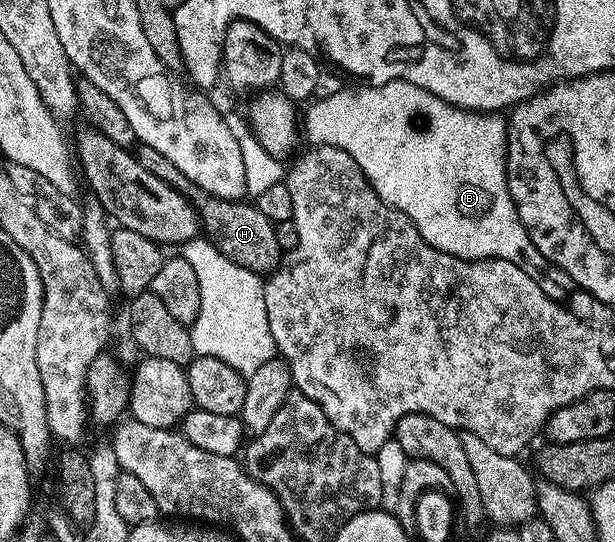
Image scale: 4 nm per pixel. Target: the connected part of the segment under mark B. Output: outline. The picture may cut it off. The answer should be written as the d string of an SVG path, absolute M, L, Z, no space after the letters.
M395 79L389 83L375 85L352 86L356 87L348 87L345 91L336 91L333 95L326 96L325 99L317 98L311 104L313 107L309 109L308 116L305 119L303 116L302 127L303 130L304 127L308 130L313 144L337 147L350 153L350 157L354 157L354 161L358 161L364 175L371 180L372 187L376 192L391 207L396 207L402 213L406 213L406 217L410 217L410 221L414 221L418 233L422 233L424 240L430 245L434 245L434 249L438 249L442 253L457 255L463 259L505 259L511 263L519 263L528 269L545 266L545 255L534 245L534 241L528 235L528 228L518 217L516 203L510 197L510 189L508 188L508 125L503 114L489 113L487 110L469 110L464 106L456 106L435 95L432 91L427 91L424 87L406 82L405 79Z

